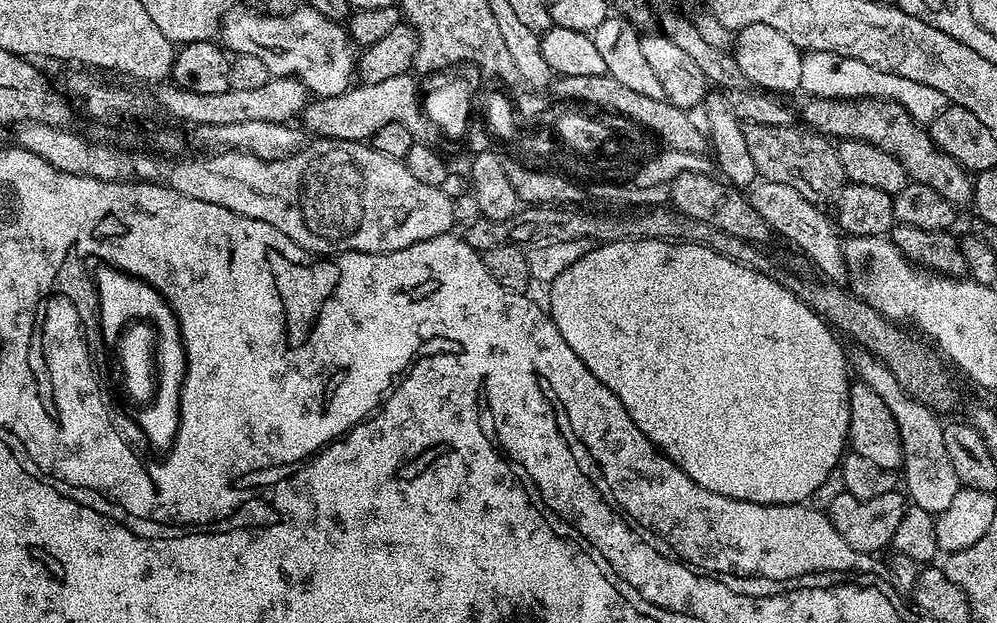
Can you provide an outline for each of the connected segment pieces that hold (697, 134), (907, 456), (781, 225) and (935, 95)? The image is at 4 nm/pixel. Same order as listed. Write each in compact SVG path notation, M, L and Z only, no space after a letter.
M607 72L602 74L578 74L577 76L561 76L553 79L550 85L550 92L553 92L553 97L559 98L564 102L583 102L606 110L609 114L614 116L623 116L624 119L636 116L636 119L643 120L646 124L652 125L654 136L660 141L669 142L670 148L674 150L703 153L706 148L706 132L703 127L700 128L691 120L689 113L685 109L674 106L669 100L659 100L658 98L649 98L643 94L638 94L635 90L628 89L627 86L622 86L622 82L618 82L618 78L608 75Z
M856 350L853 356L851 353L850 368L859 383L870 386L870 390L878 393L878 398L886 402L890 414L894 414L894 422L898 422L898 434L902 438L904 455L902 484L908 487L907 499L917 508L938 514L946 506L950 506L950 502L962 487L958 474L954 474L954 466L950 466L950 458L942 442L944 424L941 417L926 406L922 406L922 402L910 398L910 394L906 394L906 390L898 386L898 378L894 378L894 374L878 357L863 350Z
M769 180L756 181L748 192L748 204L762 214L762 218L768 223L769 229L780 236L785 236L800 252L805 252L816 263L816 268L821 272L821 277L832 282L840 282L845 279L844 270L844 245L841 233L835 223L823 216L817 205L811 204L799 194L792 186L783 185L780 182Z
M810 52L803 55L802 82L800 88L811 96L824 99L884 99L903 106L919 124L929 124L934 117L946 108L948 101L944 94L933 87L922 86L918 82L889 78L880 71L868 68L864 63L849 60L833 60L823 52Z

